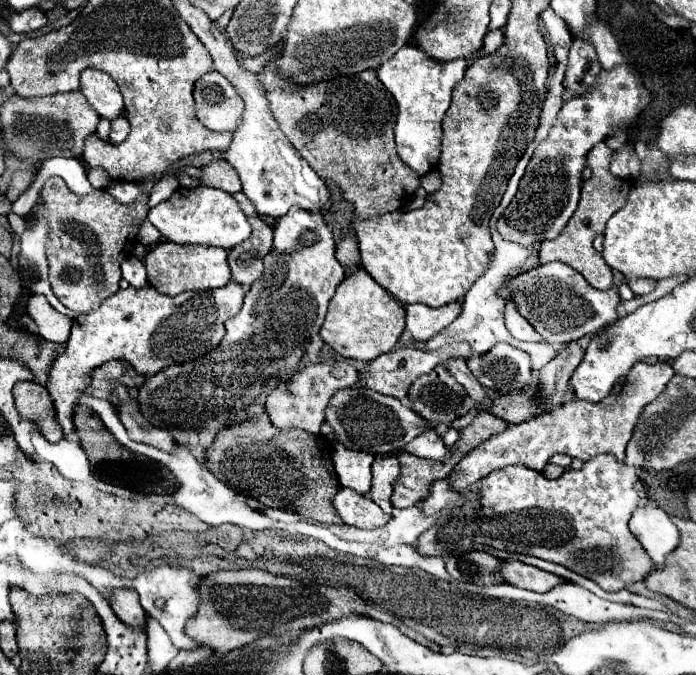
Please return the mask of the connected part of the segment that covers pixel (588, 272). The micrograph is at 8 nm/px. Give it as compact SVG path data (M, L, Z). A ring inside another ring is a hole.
M600 141L596 143L588 155L586 155L586 165L592 169L592 177L588 181L582 183L582 195L580 195L580 203L578 209L574 211L572 219L568 221L568 225L564 227L564 231L552 239L552 241L544 241L540 245L540 263L548 263L548 261L564 261L566 265L574 267L578 273L584 275L584 279L596 287L596 289L608 289L612 287L612 269L606 265L606 261L602 259L602 255L592 247L592 241L604 233L604 225L606 221L628 203L628 193L632 191L632 181L630 179L620 179L614 177L610 173L610 159L612 159L612 149Z

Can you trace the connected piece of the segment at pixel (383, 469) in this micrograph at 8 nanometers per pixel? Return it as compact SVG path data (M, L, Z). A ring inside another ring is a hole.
M388 455L388 457L376 457L372 463L372 489L370 489L370 499L384 511L388 513L388 503L392 497L392 483L400 475L400 461L398 455Z

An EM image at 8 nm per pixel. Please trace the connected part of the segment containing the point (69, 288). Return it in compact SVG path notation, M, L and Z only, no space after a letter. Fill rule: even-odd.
M50 177L42 187L42 201L48 213L50 225L50 241L48 241L48 261L50 261L50 283L54 295L60 299L62 305L76 313L88 313L100 307L100 303L114 295L120 289L120 263L132 255L134 245L138 243L138 229L146 219L148 201L140 199L132 205L120 205L108 191L96 189L90 195L76 195L72 193L64 179Z

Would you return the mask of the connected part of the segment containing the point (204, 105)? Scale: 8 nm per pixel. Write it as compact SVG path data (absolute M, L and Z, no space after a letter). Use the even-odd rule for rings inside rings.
M210 71L202 75L194 87L194 101L196 115L204 127L234 133L240 125L244 101L222 73Z

